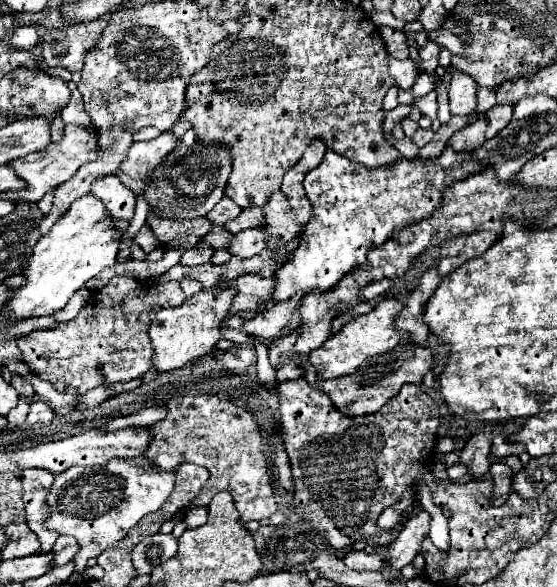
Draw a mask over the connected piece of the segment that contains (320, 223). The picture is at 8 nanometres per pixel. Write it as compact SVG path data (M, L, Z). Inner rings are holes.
M445 149L433 163L401 157L395 165L383 169L369 169L327 151L323 161L305 175L303 185L313 205L313 217L303 231L297 251L273 273L273 303L289 299L297 291L331 289L353 267L365 263L367 253L383 245L393 231L431 217L441 205L445 189L479 173L479 169L471 153L455 153L453 149Z

